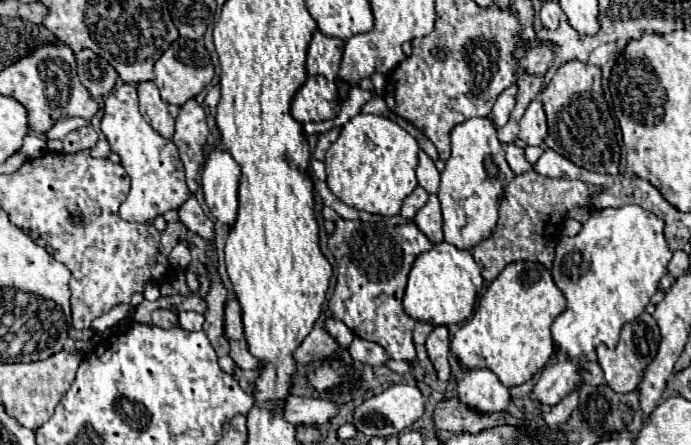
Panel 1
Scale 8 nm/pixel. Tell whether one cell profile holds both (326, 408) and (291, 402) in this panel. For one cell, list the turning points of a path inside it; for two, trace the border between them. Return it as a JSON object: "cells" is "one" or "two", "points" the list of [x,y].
{"cells":"one","points":[[307,413]]}

